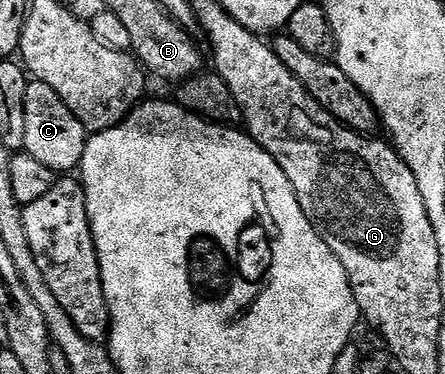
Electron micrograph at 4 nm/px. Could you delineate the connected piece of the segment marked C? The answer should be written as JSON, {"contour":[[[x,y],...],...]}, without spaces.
{"contour":[[[32,79],[26,87],[26,143],[23,152],[33,156],[56,175],[68,175],[79,170],[90,133],[77,119],[74,111],[62,103],[58,91],[46,83]]]}

